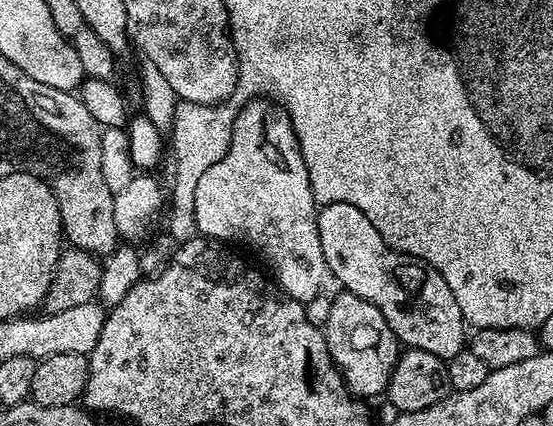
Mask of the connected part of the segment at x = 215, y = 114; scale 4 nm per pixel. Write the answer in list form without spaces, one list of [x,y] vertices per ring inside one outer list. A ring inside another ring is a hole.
[[[178,100],[176,113],[169,130],[169,149],[175,152],[175,186],[169,189],[169,209],[171,218],[167,221],[170,236],[182,243],[196,236],[195,227],[195,192],[197,183],[215,161],[225,155],[227,142],[231,132],[231,124],[235,121],[236,106],[231,103],[220,103],[214,108],[209,105],[194,105],[192,101]]]

